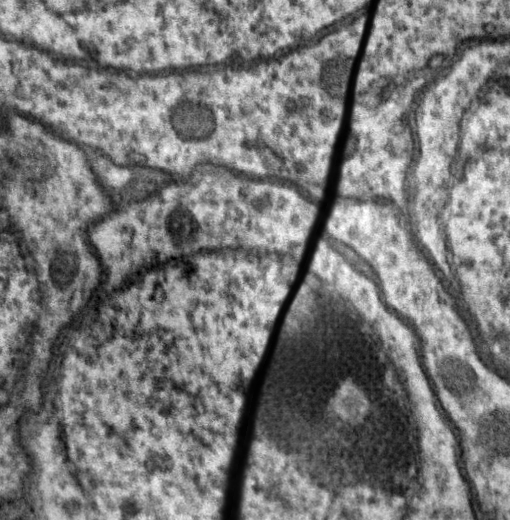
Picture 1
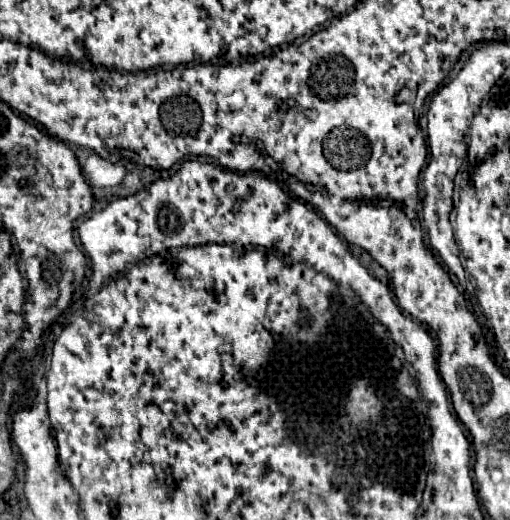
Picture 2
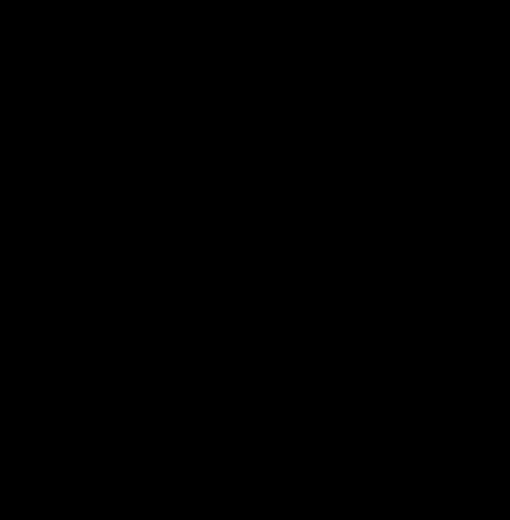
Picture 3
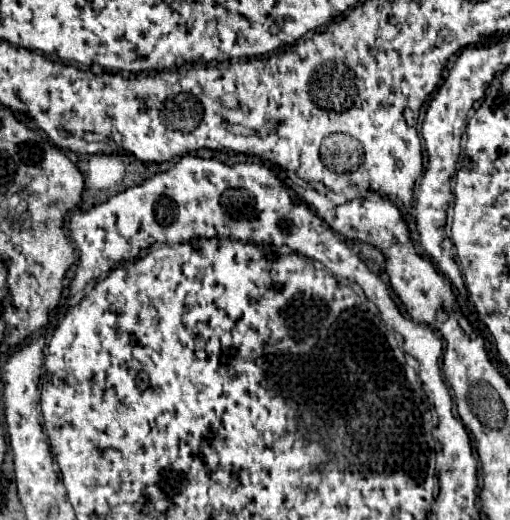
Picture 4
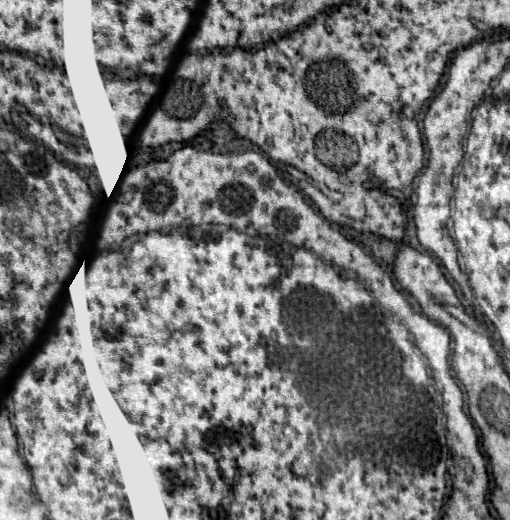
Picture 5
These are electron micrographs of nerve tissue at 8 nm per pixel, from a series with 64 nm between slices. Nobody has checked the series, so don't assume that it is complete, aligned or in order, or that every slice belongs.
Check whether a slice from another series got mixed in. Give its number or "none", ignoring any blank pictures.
none

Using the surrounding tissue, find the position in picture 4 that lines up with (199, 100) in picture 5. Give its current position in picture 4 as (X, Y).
(200, 111)

